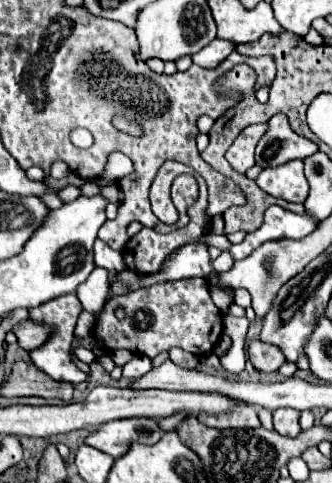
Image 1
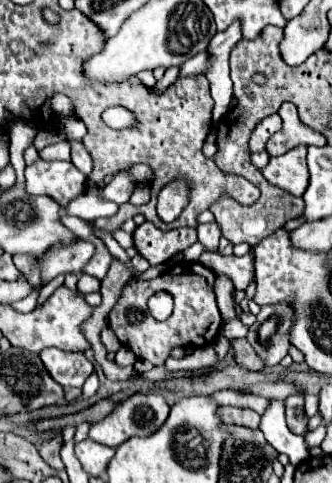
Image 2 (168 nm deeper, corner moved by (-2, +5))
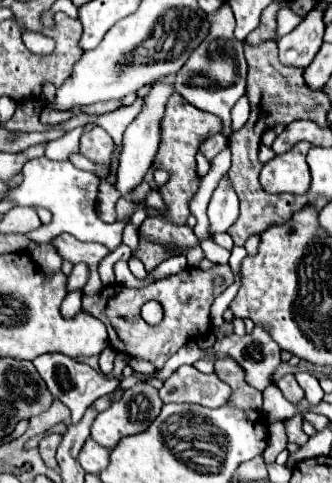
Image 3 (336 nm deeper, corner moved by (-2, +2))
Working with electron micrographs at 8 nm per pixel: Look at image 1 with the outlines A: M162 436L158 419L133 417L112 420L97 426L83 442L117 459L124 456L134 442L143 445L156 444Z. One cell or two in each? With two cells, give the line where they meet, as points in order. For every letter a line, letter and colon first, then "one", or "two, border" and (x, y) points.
A: one

